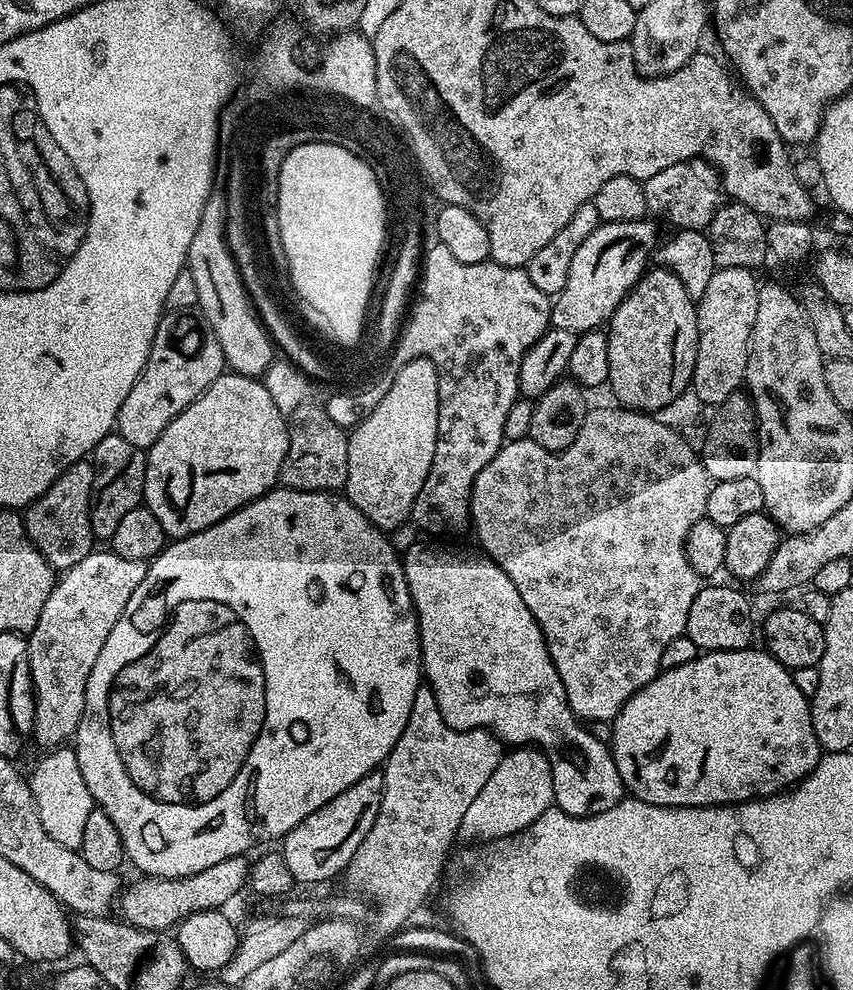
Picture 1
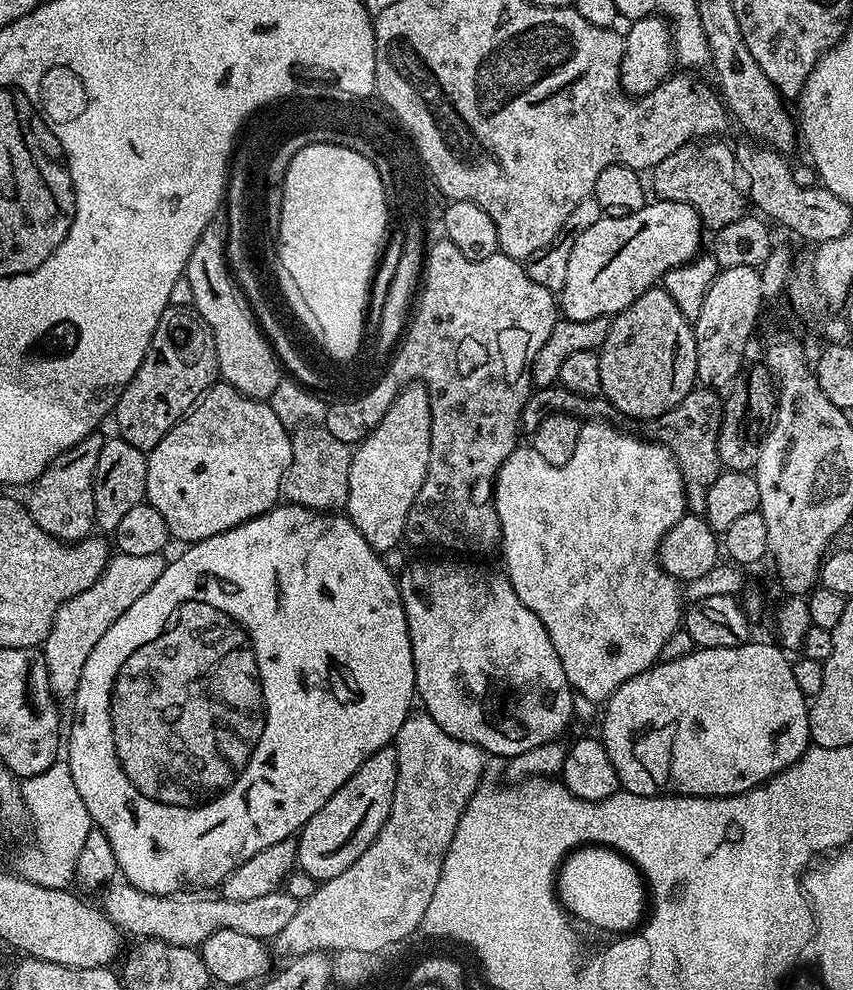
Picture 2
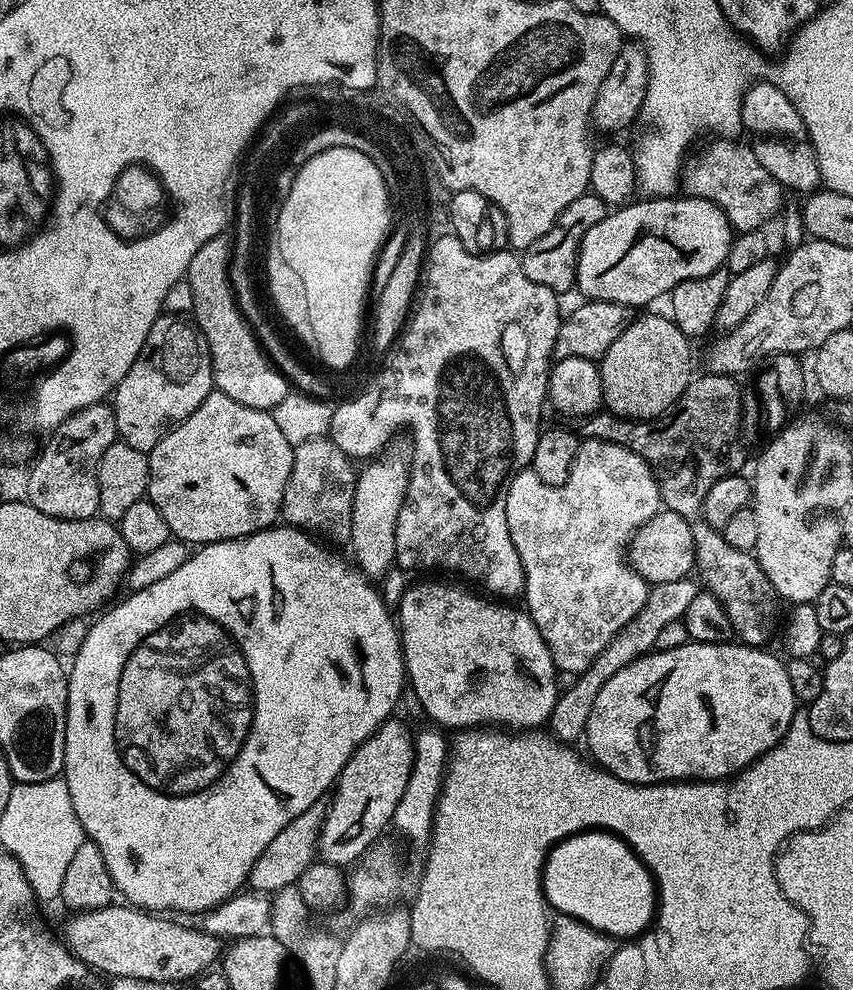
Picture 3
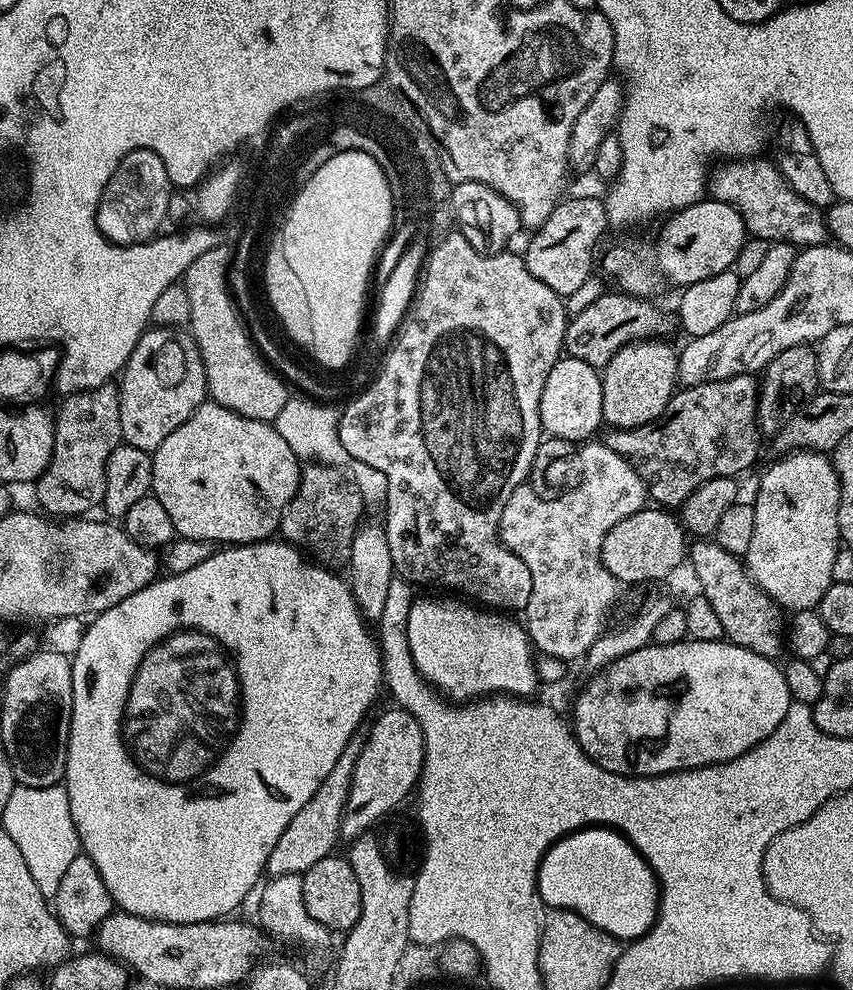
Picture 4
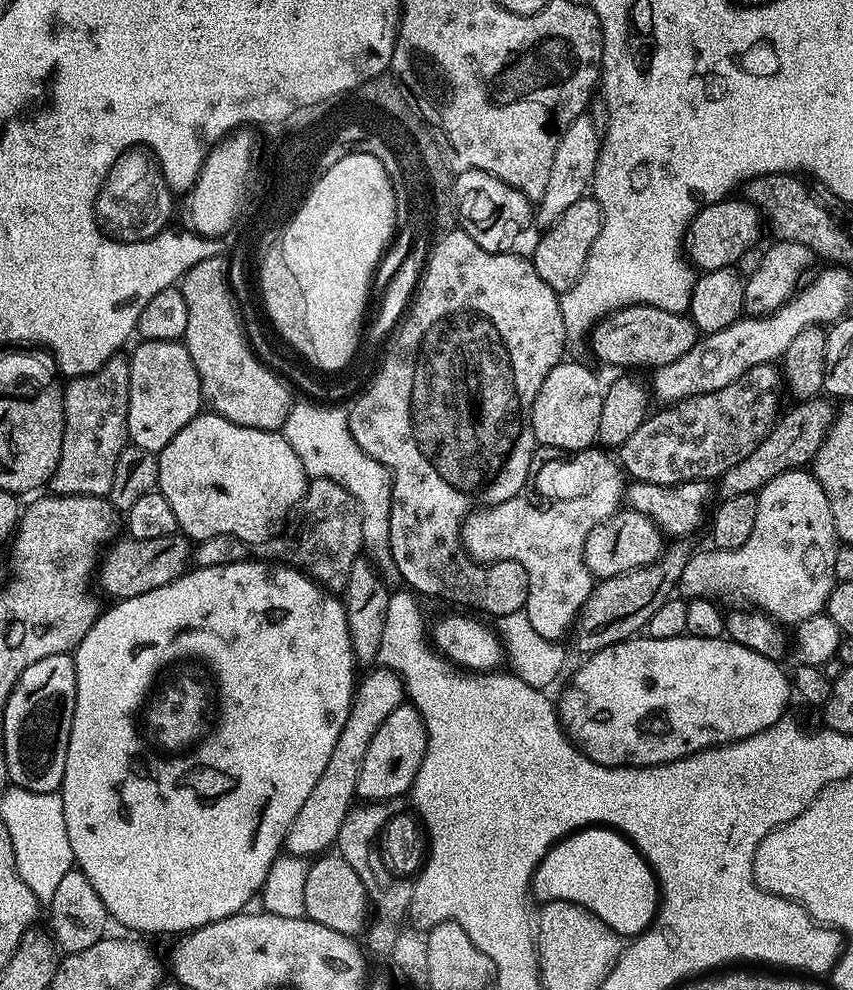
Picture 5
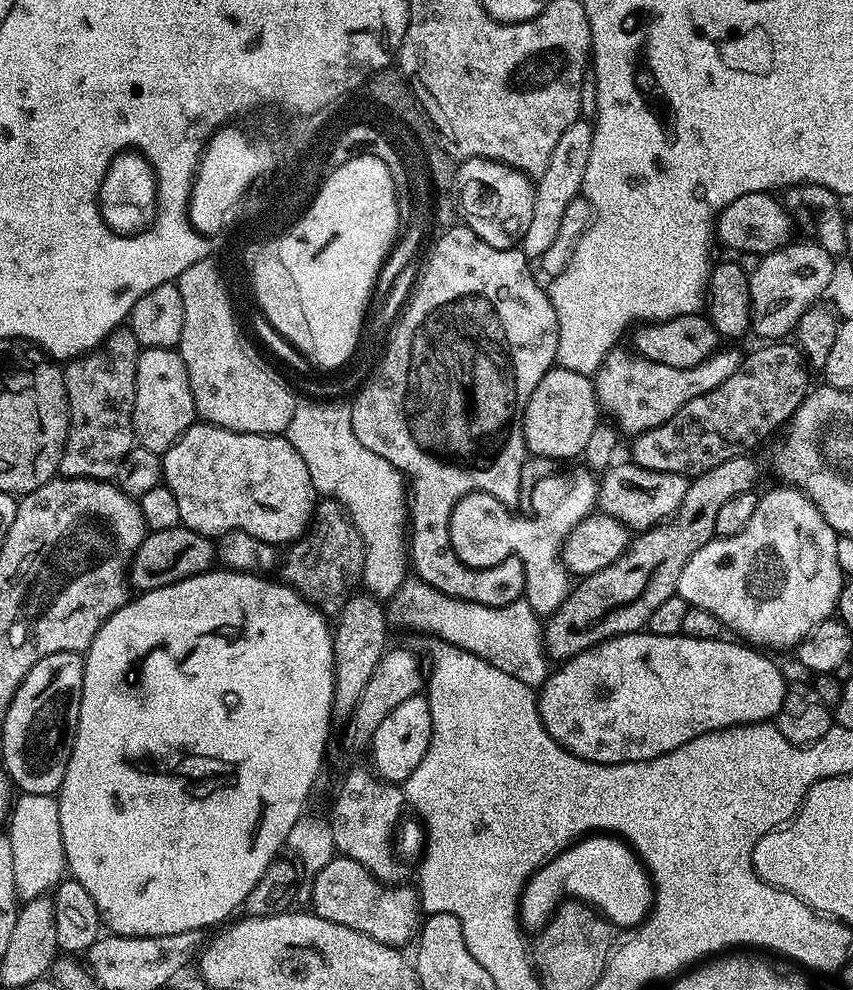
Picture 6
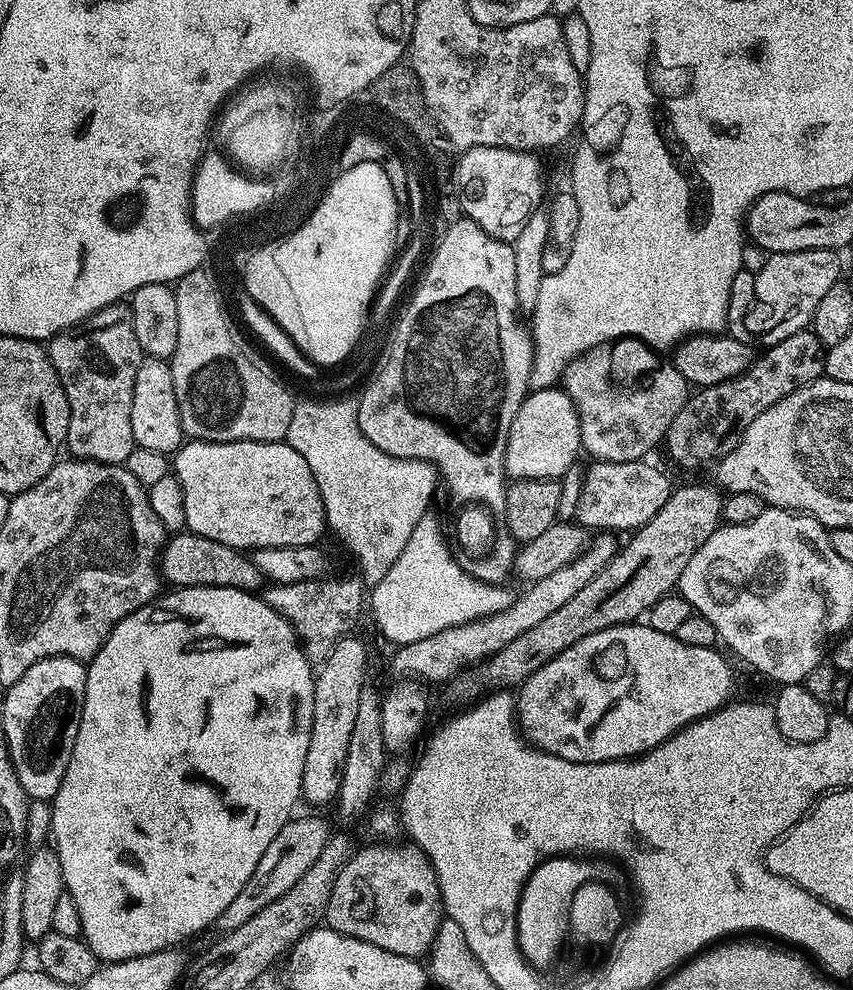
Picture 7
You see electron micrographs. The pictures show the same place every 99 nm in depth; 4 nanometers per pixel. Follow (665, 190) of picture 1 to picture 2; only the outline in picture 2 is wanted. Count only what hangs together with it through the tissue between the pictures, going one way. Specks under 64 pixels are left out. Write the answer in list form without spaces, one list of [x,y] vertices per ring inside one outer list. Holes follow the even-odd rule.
[[[719,139],[683,144],[674,150],[674,154],[670,154],[670,158],[662,158],[662,162],[658,162],[650,172],[650,188],[656,191],[659,199],[694,206],[701,221],[712,230],[718,230],[746,215],[746,192],[742,187],[740,161],[736,158],[733,145],[719,144],[716,140]]]

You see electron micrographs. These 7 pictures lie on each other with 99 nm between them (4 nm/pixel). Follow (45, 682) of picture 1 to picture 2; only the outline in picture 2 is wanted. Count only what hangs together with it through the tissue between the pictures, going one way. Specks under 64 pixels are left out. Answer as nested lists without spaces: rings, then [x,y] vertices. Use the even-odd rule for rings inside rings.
[[[164,552],[145,554],[138,558],[134,558],[134,554],[113,555],[106,570],[98,578],[98,582],[90,586],[90,590],[82,590],[82,594],[68,600],[67,604],[56,611],[52,628],[42,645],[42,655],[48,667],[54,697],[75,697],[80,685],[82,666],[86,664],[90,650],[94,650],[94,646],[98,644],[98,638],[102,638],[102,634],[110,630],[113,622],[126,614],[126,610],[130,610],[130,606],[134,606],[134,602],[142,598],[142,594],[146,594],[146,590],[150,590],[150,586],[154,586],[158,578],[162,578],[168,563]]]

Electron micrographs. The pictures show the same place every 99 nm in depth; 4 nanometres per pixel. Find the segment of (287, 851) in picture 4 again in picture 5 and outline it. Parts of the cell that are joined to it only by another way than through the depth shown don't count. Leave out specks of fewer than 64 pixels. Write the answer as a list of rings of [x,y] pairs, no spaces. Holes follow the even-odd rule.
[[[373,667],[368,677],[355,685],[350,714],[346,718],[346,726],[342,726],[342,734],[338,734],[338,742],[334,742],[334,750],[330,753],[330,762],[326,762],[326,770],[322,770],[322,778],[318,778],[318,786],[310,790],[310,798],[298,810],[291,828],[288,829],[286,848],[289,853],[301,858],[307,852],[320,854],[324,848],[335,841],[340,823],[344,821],[348,809],[353,807],[356,796],[356,779],[362,774],[362,762],[366,758],[366,750],[370,746],[370,738],[382,726],[382,722],[391,712],[405,703],[404,682],[397,672],[389,668]]]

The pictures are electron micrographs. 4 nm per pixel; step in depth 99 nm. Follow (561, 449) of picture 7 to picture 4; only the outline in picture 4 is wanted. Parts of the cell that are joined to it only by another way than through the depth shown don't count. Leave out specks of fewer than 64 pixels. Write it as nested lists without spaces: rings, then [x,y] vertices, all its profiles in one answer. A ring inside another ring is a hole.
[[[565,355],[546,374],[546,386],[542,386],[540,399],[540,427],[548,436],[557,436],[565,442],[588,442],[604,424],[602,414],[601,373],[594,366],[578,358]]]

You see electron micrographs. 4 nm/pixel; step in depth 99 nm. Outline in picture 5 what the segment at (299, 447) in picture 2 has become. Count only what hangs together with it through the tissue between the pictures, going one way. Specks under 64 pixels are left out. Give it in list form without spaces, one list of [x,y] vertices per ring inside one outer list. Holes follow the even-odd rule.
[[[312,480],[305,488],[304,498],[291,521],[292,528],[285,527],[284,537],[283,532],[279,537],[279,559],[285,565],[298,568],[304,575],[311,576],[329,593],[343,593],[350,578],[350,570],[354,570],[354,562],[362,556],[363,517],[360,513],[360,503],[345,488],[338,486],[338,482]]]

